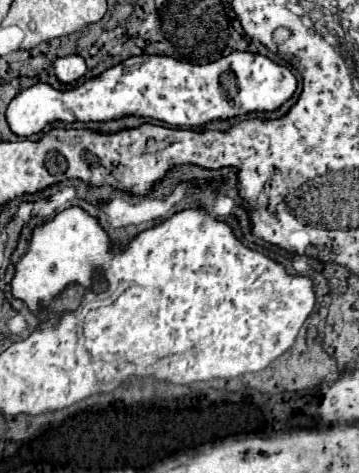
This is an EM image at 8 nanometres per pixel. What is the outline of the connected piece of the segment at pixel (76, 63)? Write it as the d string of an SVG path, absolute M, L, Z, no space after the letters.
M71 54L71 56L63 56L63 58L57 58L53 62L55 66L55 74L61 82L65 84L71 84L75 80L79 80L85 72L87 72L87 66L85 66L85 60L79 56L79 54Z

